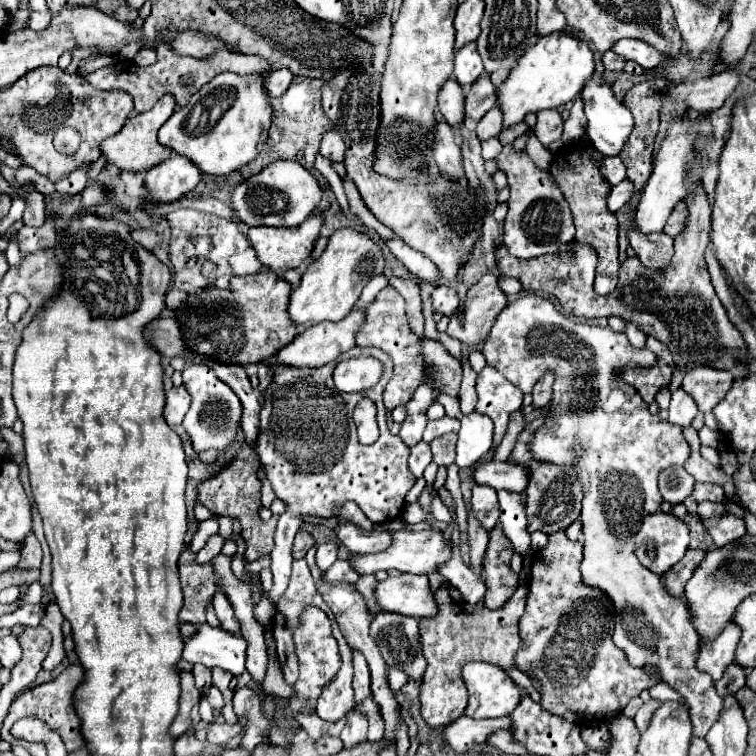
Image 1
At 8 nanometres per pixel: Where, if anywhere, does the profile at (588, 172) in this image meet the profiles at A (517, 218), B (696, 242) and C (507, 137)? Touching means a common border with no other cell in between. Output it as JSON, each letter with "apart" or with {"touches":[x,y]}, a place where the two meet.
{"A":{"touches":[566,201]},"B":{"touches":[596,269]},"C":"apart"}

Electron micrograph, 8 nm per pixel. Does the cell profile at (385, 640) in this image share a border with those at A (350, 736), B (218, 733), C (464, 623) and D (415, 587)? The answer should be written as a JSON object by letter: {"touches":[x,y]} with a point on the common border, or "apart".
{"A":"apart","B":"apart","C":{"touches":[421,649]},"D":{"touches":[399,613]}}

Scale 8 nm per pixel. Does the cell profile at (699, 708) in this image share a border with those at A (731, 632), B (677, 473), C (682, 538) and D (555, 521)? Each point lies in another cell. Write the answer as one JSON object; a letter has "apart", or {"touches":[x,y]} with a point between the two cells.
{"A":{"touches":[698,669]},"B":{"touches":[661,472]},"C":{"touches":[635,547]},"D":{"touches":[559,465]}}

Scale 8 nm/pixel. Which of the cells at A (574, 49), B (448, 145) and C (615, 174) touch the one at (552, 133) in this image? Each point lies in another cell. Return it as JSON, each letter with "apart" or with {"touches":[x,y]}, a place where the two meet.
{"A":{"touches":[546,108]},"B":"apart","C":"apart"}

